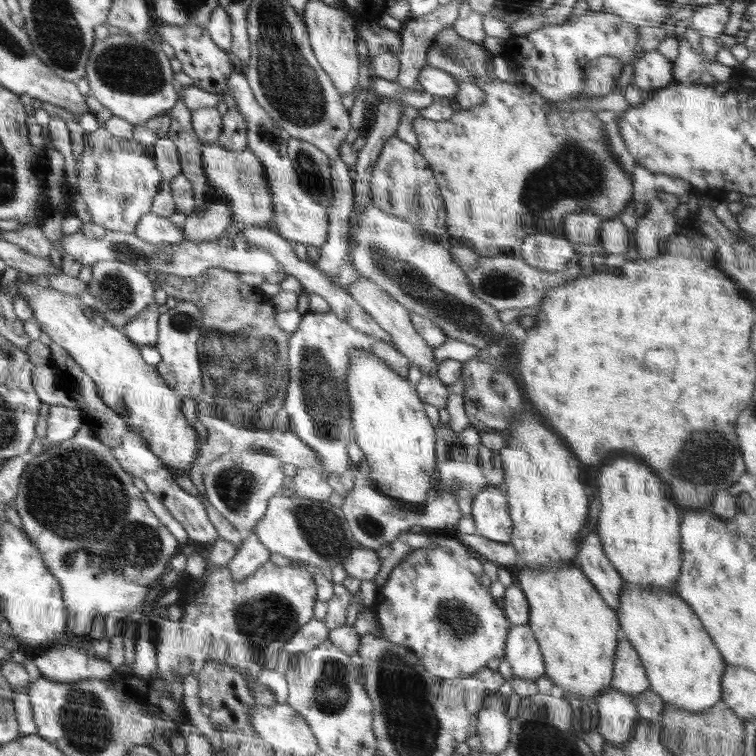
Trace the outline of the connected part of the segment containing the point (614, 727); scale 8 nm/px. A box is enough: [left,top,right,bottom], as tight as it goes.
[595,687,640,749]

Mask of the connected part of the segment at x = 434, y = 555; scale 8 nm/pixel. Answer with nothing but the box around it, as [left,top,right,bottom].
[370,547,510,679]

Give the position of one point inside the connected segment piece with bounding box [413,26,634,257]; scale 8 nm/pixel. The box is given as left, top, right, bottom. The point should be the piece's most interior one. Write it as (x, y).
(515, 164)

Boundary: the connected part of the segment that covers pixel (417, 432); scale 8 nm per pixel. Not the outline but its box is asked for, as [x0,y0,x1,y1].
[345,349,437,503]

